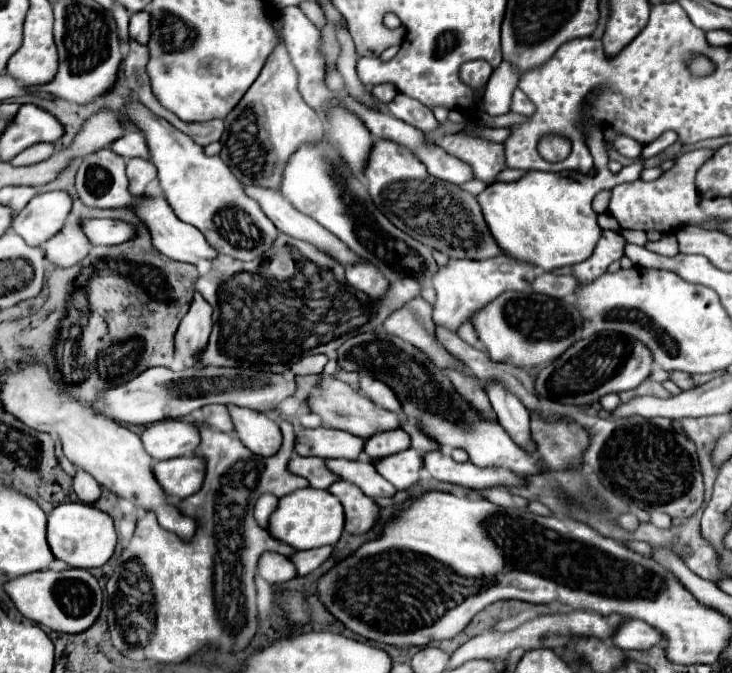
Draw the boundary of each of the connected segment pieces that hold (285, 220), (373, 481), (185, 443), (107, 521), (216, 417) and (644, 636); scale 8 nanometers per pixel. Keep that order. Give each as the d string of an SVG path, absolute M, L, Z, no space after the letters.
M246 185L244 191L246 191L248 197L252 197L252 199L258 201L258 205L260 205L262 211L266 213L266 217L268 217L268 219L270 219L282 233L294 235L296 239L306 239L308 243L314 243L316 247L322 247L322 251L334 255L334 259L338 259L338 261L344 263L344 265L358 263L358 255L354 255L354 253L352 253L340 239L336 239L334 235L330 235L330 231L326 231L320 223L314 223L314 219L310 219L310 217L302 215L300 211L296 211L296 209L282 197L280 191L276 191L276 189L268 189L268 187L260 187L260 185Z
M326 459L326 467L344 481L350 481L362 489L368 497L392 497L396 493L394 485L382 479L378 471L368 461L348 461L348 459Z
M158 421L148 425L140 439L144 443L146 453L154 461L164 461L172 457L194 455L198 447L198 429L192 423L174 421Z
M80 501L60 503L48 515L46 537L48 537L52 555L76 569L102 567L112 557L114 547L116 547L116 531L114 531L114 523L110 515L102 513L94 505L84 505Z
M210 405L210 407L202 407L202 413L204 413L204 421L222 431L222 433L232 433L234 431L234 425L232 425L232 417L228 413L228 407L226 405Z
M628 619L624 627L614 633L612 643L622 651L630 651L630 649L650 649L662 643L662 639L664 639L662 633L654 627L648 627L648 623Z

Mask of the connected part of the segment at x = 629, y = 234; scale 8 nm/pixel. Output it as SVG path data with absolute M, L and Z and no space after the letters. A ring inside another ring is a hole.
M620 231L620 233L628 243L634 243L634 245L646 245L648 243L648 237L644 231Z

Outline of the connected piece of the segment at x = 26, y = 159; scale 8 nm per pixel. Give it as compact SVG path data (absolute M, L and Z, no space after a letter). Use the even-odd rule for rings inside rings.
M36 143L36 145L24 149L22 153L18 153L10 163L14 163L16 167L34 165L34 163L40 163L40 161L48 159L50 155L54 155L54 151L56 151L54 143Z

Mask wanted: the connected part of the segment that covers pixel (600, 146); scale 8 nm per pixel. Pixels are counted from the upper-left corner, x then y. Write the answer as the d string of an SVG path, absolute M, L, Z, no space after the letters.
M584 125L584 133L594 159L596 175L582 175L572 171L562 171L562 173L530 171L518 181L494 183L476 197L486 217L486 225L492 231L492 237L498 243L498 247L514 255L516 259L526 259L534 263L542 271L552 271L558 267L586 261L594 251L598 235L602 233L596 221L598 213L594 213L592 209L594 195L602 189L612 189L624 181L640 179L644 161L678 141L678 135L674 131L666 131L654 143L644 145L644 151L640 153L638 161L624 167L618 175L610 175L602 127Z

